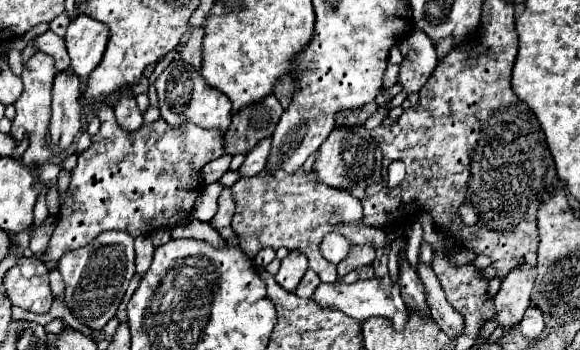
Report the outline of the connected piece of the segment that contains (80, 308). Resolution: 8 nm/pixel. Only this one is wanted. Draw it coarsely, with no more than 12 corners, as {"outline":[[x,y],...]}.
{"outline":[[134,237],[64,253],[66,307],[102,329],[134,277]]}

